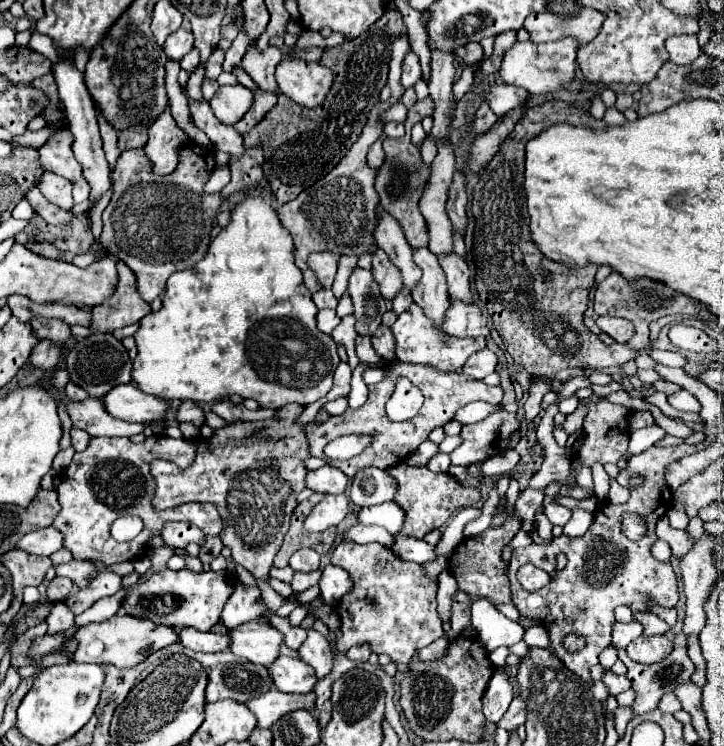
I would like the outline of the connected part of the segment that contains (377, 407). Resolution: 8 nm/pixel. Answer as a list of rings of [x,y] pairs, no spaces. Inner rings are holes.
[[[394,361],[386,371],[390,371],[390,377],[382,383],[376,383],[376,385],[368,387],[370,389],[368,401],[362,407],[358,407],[358,409],[348,407],[342,415],[336,415],[336,417],[330,415],[322,423],[312,421],[310,425],[306,425],[306,437],[308,437],[308,447],[310,447],[312,457],[324,459],[328,465],[340,469],[348,477],[354,477],[360,469],[370,467],[370,465],[380,467],[380,469],[388,469],[394,463],[404,461],[414,449],[418,449],[418,445],[428,439],[432,429],[444,427],[448,421],[452,421],[460,407],[464,407],[472,401],[488,401],[488,403],[500,403],[502,401],[502,387],[500,385],[498,387],[488,387],[484,381],[468,379],[462,373],[440,373],[440,371],[434,371],[434,369],[424,367],[424,365],[412,365],[412,363],[402,363],[402,361]],[[398,375],[406,375],[424,395],[424,405],[422,405],[420,413],[416,417],[412,417],[408,421],[400,421],[400,423],[390,421],[386,411],[384,411],[386,401],[394,393],[394,379]],[[352,433],[372,433],[374,443],[364,453],[360,453],[358,457],[352,457],[348,461],[332,461],[332,459],[324,457],[324,447],[332,439],[338,439],[342,435],[352,435]]]

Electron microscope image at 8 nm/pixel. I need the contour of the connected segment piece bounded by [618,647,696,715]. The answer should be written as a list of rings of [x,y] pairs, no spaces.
[[[674,647],[674,651],[666,659],[662,659],[660,663],[654,663],[654,665],[638,665],[638,663],[630,661],[630,657],[626,655],[624,649],[618,651],[618,659],[628,667],[626,677],[632,681],[632,687],[636,691],[636,701],[632,705],[634,715],[642,715],[642,713],[648,713],[648,711],[656,709],[662,695],[672,693],[682,683],[688,683],[692,679],[694,671],[696,671],[696,665],[690,661],[690,657],[686,653],[686,647]]]

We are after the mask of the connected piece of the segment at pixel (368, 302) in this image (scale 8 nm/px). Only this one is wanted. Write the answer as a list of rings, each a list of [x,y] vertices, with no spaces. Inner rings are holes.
[[[354,267],[348,279],[348,293],[354,301],[354,317],[358,335],[374,335],[382,323],[382,315],[386,311],[386,303],[382,301],[382,293],[378,291],[378,283],[374,283],[372,271]]]

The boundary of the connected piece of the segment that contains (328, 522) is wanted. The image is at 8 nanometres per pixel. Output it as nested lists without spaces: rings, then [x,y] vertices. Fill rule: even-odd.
[[[324,495],[324,499],[304,519],[304,529],[310,533],[320,533],[328,527],[336,527],[348,515],[348,505],[350,501],[346,495]]]

